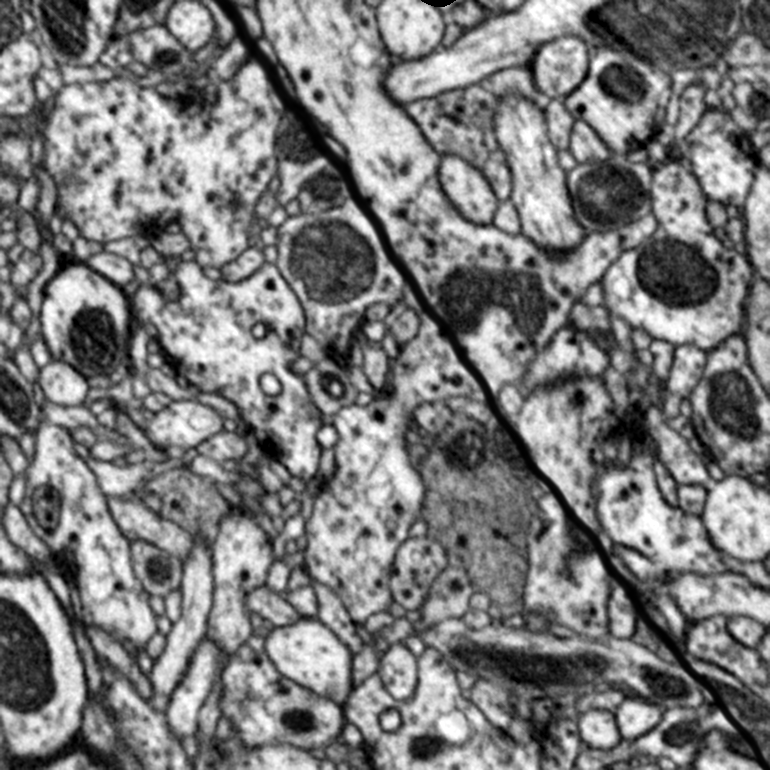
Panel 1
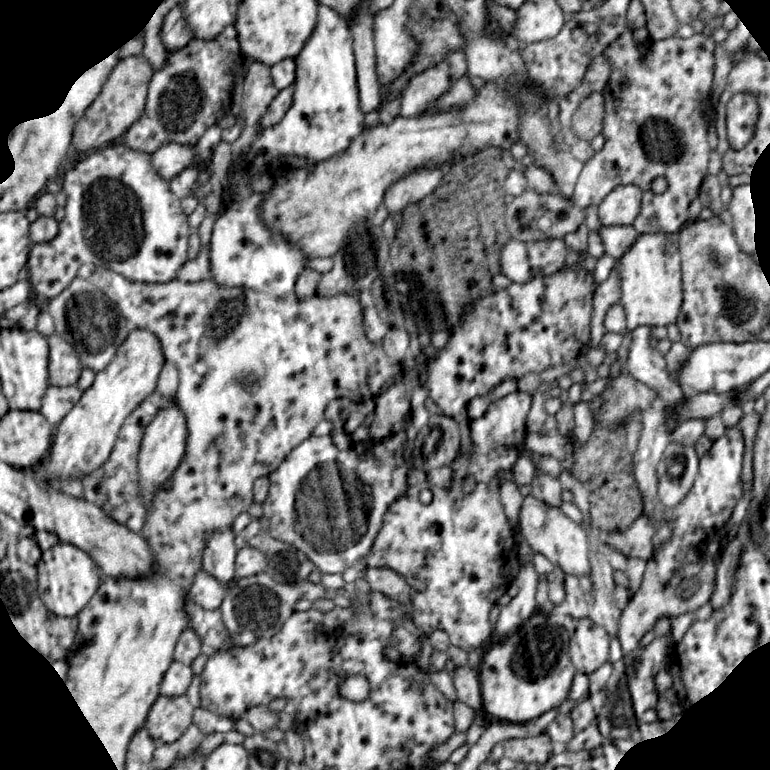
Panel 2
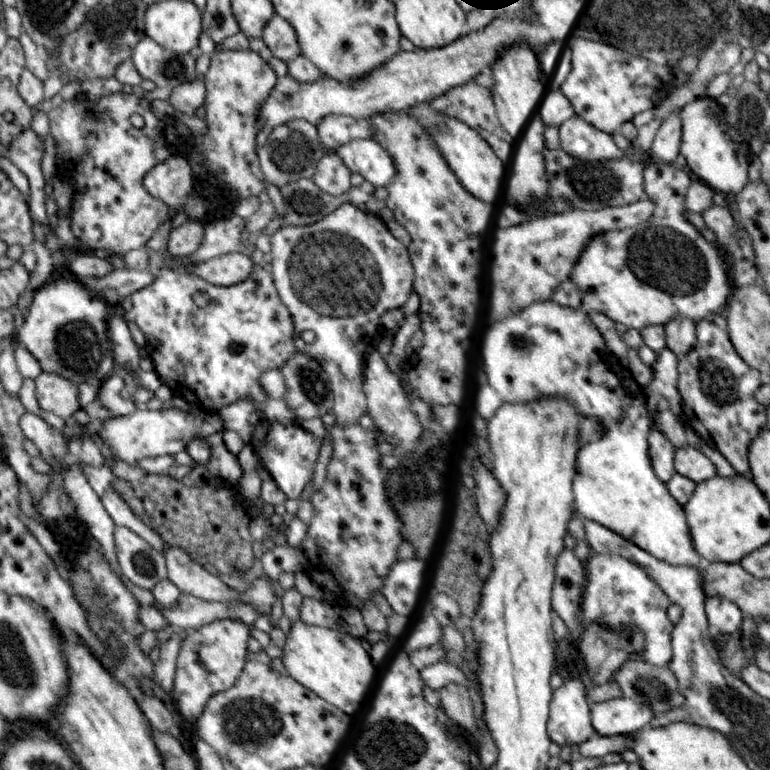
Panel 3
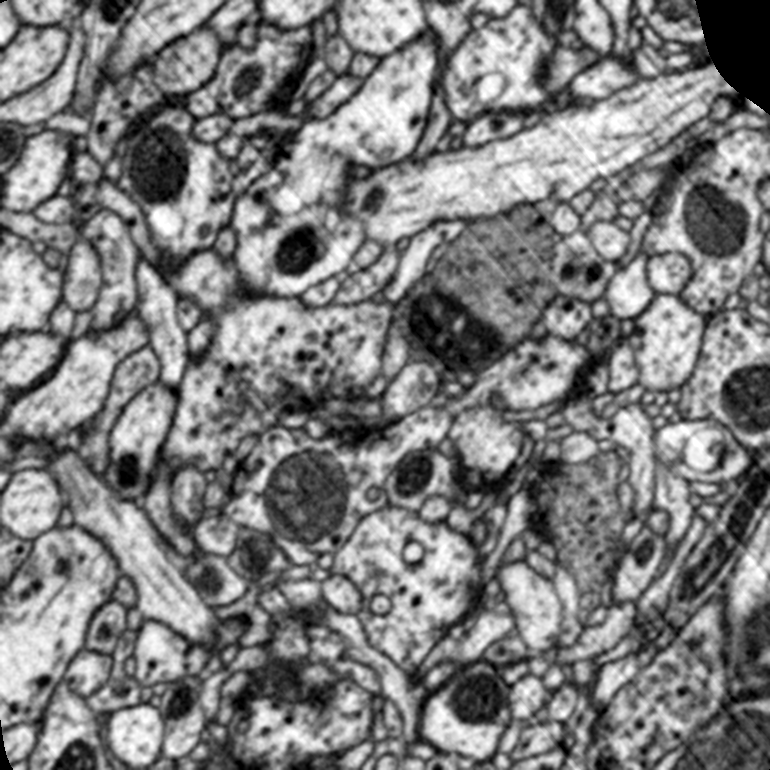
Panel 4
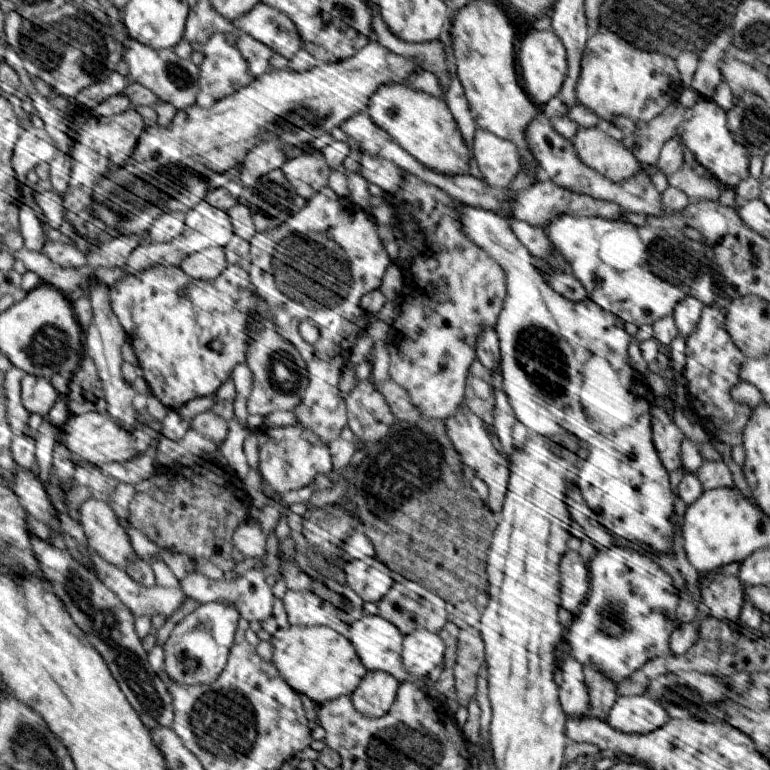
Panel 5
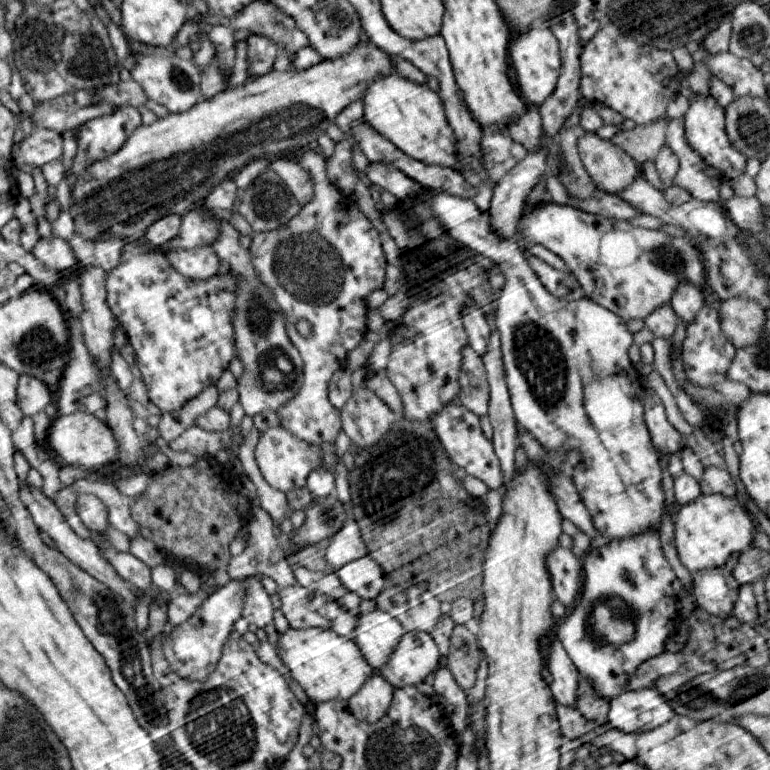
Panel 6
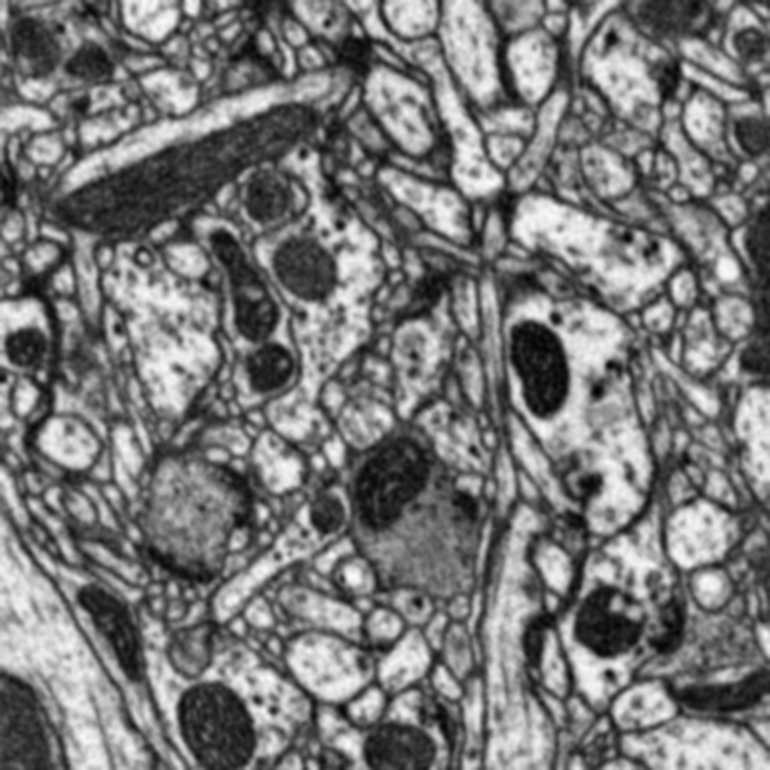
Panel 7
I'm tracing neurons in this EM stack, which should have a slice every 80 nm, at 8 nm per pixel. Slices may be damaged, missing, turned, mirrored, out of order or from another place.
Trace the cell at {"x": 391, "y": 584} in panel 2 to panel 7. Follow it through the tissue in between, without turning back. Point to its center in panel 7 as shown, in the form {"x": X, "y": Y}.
{"x": 191, "y": 262}

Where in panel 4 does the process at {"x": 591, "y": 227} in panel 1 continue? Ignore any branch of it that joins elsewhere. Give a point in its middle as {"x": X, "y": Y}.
{"x": 118, "y": 254}

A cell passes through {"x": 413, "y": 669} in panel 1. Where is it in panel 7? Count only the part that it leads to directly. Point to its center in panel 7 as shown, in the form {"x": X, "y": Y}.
{"x": 370, "y": 706}

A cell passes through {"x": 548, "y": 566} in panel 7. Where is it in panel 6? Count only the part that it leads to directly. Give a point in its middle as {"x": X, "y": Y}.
{"x": 566, "y": 572}

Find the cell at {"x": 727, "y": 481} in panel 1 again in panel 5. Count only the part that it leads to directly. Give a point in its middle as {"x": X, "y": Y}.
{"x": 723, "y": 527}

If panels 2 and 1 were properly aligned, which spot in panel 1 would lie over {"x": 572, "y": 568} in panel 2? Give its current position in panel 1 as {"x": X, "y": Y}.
{"x": 133, "y": 419}

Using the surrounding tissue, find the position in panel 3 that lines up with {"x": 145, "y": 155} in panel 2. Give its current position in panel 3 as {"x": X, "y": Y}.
{"x": 702, "y": 329}

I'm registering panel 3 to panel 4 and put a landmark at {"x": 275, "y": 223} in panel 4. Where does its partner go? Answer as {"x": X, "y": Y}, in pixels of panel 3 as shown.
{"x": 556, "y": 340}

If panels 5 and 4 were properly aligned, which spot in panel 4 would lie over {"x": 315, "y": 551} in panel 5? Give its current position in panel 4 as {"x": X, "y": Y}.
{"x": 565, "y": 384}

